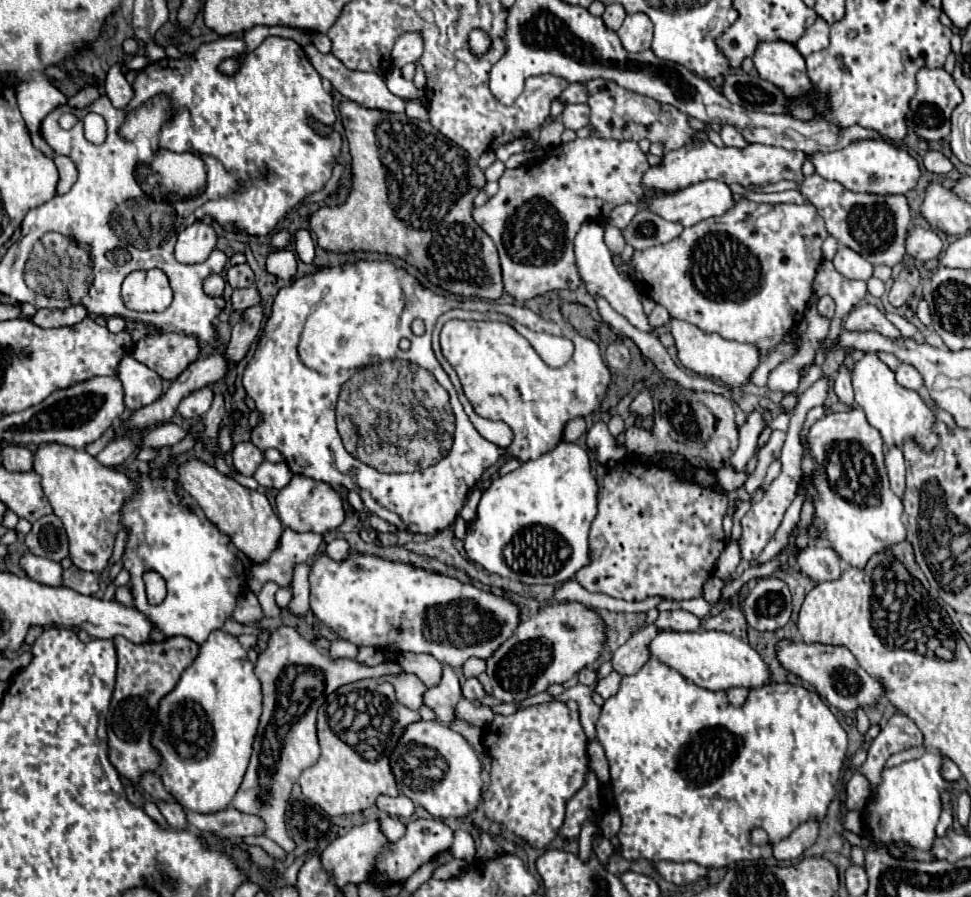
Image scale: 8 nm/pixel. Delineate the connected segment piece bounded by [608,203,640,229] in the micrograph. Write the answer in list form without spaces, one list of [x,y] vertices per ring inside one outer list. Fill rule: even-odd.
[[[626,203],[626,205],[620,205],[620,207],[616,207],[612,213],[610,213],[610,217],[608,217],[608,223],[612,223],[612,225],[616,225],[618,229],[622,229],[622,227],[626,227],[626,223],[630,223],[630,219],[638,213],[638,205],[632,205],[632,203]]]

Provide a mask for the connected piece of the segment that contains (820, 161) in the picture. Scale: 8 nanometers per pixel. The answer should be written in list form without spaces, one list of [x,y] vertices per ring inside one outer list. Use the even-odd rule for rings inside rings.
[[[866,139],[866,141],[854,141],[848,147],[840,151],[830,151],[830,153],[814,153],[810,155],[812,165],[816,167],[816,173],[822,179],[838,181],[842,183],[848,191],[858,191],[858,193],[874,193],[874,195],[902,195],[910,191],[918,179],[920,179],[920,169],[914,157],[908,155],[906,149],[898,149],[890,145],[884,139]],[[870,175],[876,175],[876,181],[870,181]]]

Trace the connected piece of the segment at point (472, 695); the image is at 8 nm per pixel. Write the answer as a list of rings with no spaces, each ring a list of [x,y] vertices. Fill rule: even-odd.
[[[470,677],[466,679],[464,687],[462,687],[462,695],[468,699],[468,701],[476,701],[476,699],[484,699],[484,689],[480,685],[480,681],[476,677]]]

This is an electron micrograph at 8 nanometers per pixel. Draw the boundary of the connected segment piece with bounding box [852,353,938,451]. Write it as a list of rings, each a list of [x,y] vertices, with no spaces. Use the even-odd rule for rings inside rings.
[[[866,353],[860,361],[854,363],[852,385],[854,385],[854,393],[856,393],[856,403],[864,409],[868,423],[880,431],[880,435],[888,447],[892,447],[892,445],[902,447],[904,439],[908,439],[908,437],[914,437],[926,451],[930,451],[938,443],[936,435],[932,433],[934,413],[926,407],[926,403],[922,401],[922,397],[916,391],[910,391],[896,383],[894,371],[884,361],[880,361],[878,355]]]

